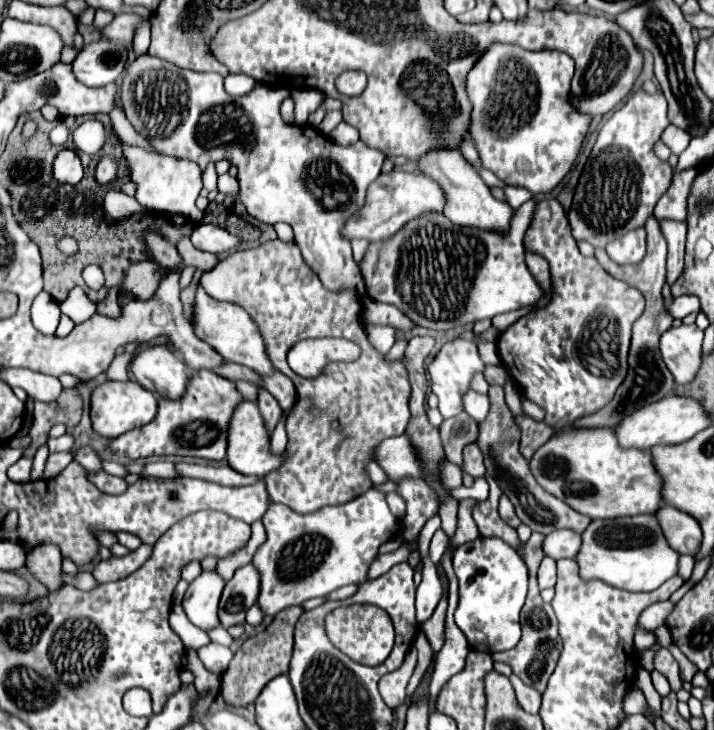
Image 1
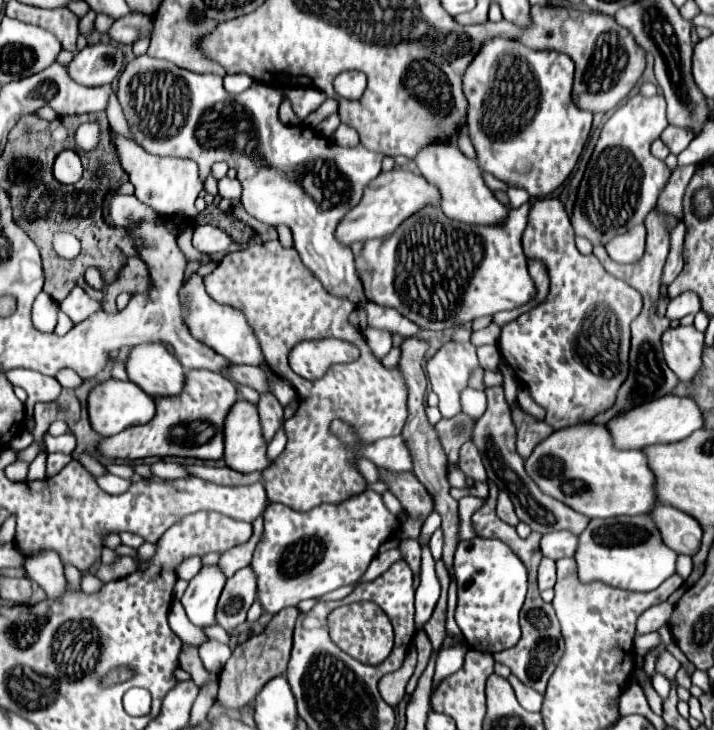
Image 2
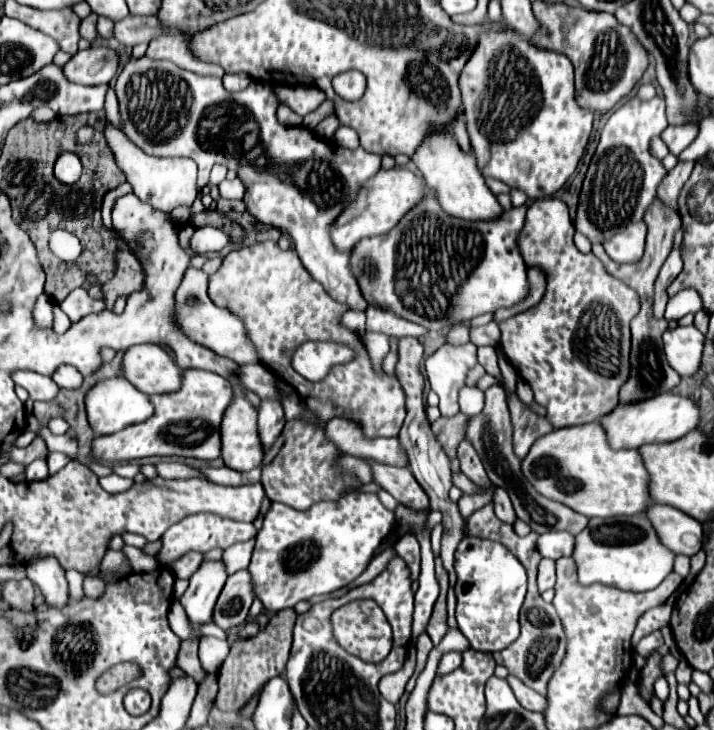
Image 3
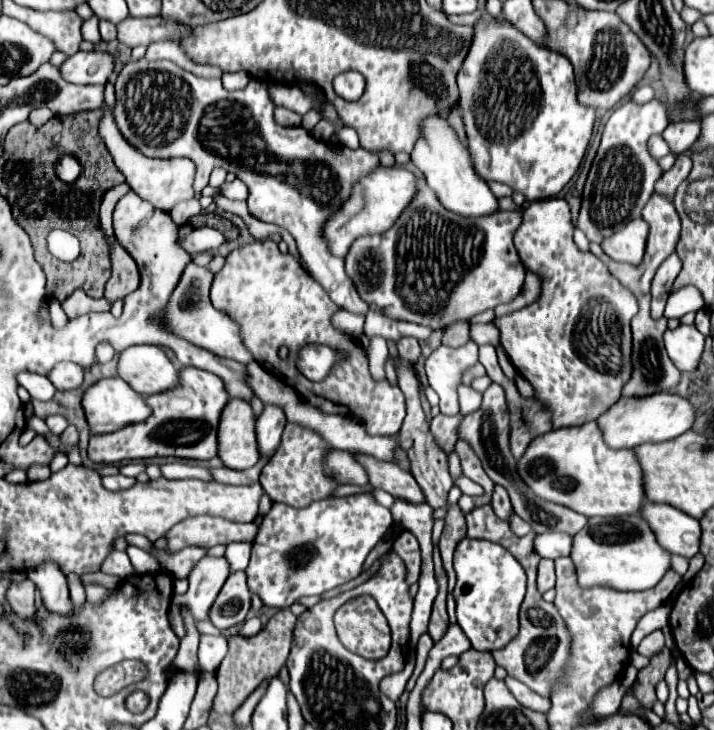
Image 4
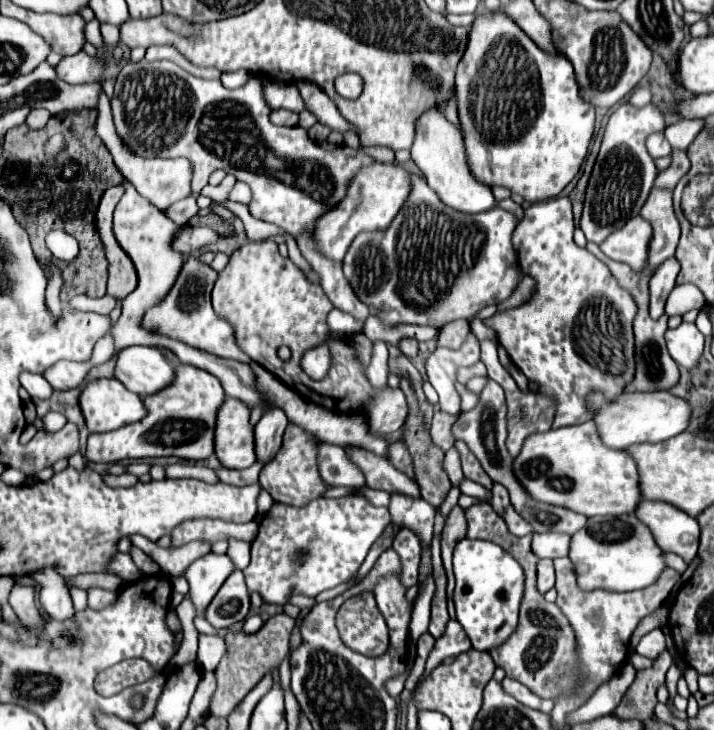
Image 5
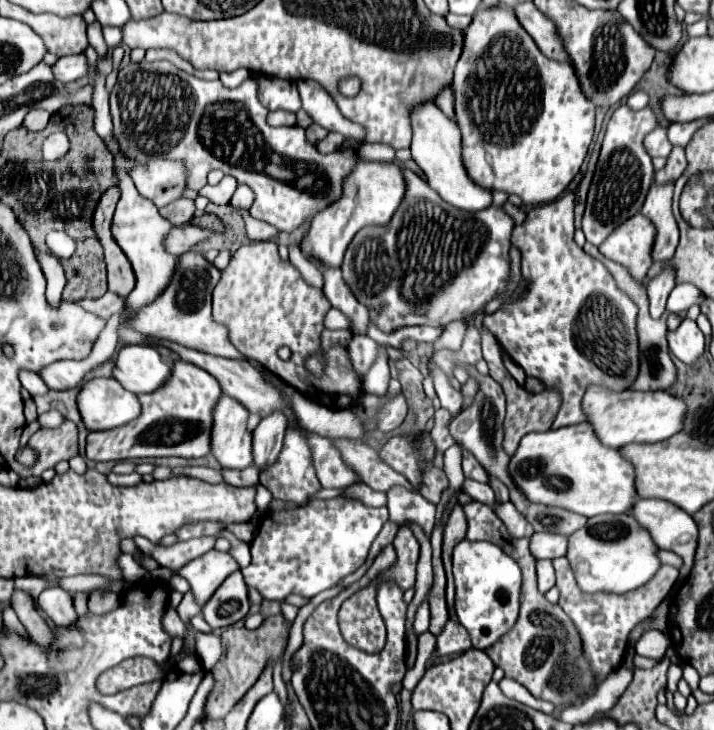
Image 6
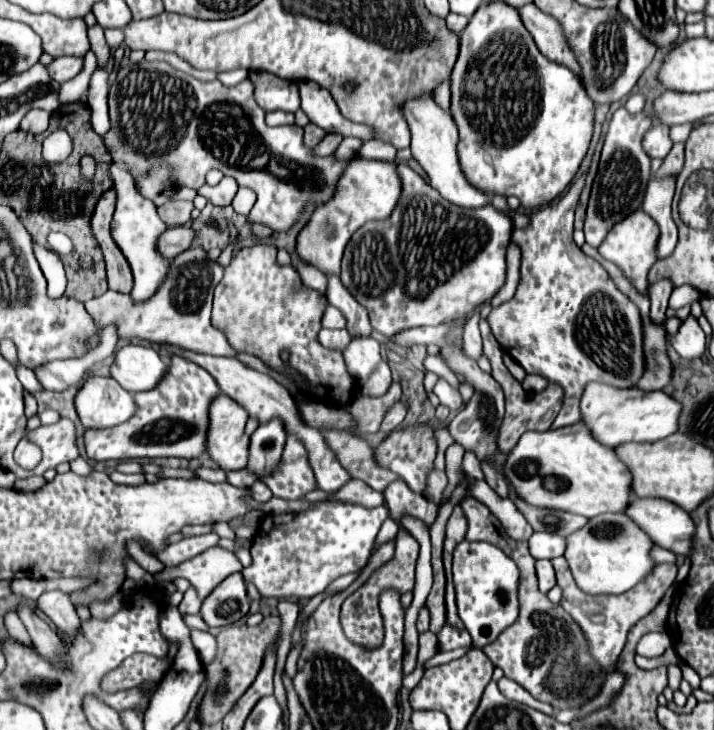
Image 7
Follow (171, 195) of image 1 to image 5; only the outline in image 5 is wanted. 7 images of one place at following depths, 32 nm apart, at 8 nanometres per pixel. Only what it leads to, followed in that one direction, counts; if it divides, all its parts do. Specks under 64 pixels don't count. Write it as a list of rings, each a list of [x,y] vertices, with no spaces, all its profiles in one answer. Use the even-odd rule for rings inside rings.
[[[100,90],[98,96],[98,118],[96,118],[96,134],[102,138],[102,142],[106,144],[106,148],[110,150],[110,154],[114,156],[114,162],[118,166],[118,170],[134,184],[134,188],[138,190],[140,196],[144,196],[146,200],[150,200],[156,208],[164,210],[170,204],[188,198],[190,196],[190,178],[192,178],[192,170],[190,170],[190,162],[184,158],[176,158],[176,160],[164,160],[164,158],[140,158],[134,156],[124,142],[120,140],[120,136],[114,130],[114,122],[112,122],[112,112],[110,112],[110,100],[104,94],[104,90]]]

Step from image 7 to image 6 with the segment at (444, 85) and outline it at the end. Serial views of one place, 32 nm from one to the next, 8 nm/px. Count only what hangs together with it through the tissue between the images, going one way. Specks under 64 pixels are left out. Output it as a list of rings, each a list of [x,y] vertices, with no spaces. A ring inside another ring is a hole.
[[[446,86],[446,88],[442,88],[440,90],[440,94],[436,96],[436,100],[434,100],[440,108],[442,108],[442,112],[446,114],[446,116],[450,116],[450,118],[454,118],[454,110],[450,110],[450,104],[454,102],[454,98],[452,98],[452,90],[450,90],[450,86]]]

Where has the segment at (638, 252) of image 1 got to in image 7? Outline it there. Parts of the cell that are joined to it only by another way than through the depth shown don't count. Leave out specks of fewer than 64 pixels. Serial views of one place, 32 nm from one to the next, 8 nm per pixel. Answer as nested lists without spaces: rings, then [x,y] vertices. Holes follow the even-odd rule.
[[[642,208],[638,212],[632,212],[632,216],[626,216],[626,220],[618,222],[602,240],[602,244],[598,246],[598,252],[618,264],[618,268],[622,268],[622,272],[626,272],[628,280],[638,286],[640,292],[648,290],[648,270],[652,268],[652,264],[658,260],[658,256],[654,256],[654,248],[658,244],[658,224],[654,224],[654,220],[650,216],[646,216],[646,212],[642,212]]]

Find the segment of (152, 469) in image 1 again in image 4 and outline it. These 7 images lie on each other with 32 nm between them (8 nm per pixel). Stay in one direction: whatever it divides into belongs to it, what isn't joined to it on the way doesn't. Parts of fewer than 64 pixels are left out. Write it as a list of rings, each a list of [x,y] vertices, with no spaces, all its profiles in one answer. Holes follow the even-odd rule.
[[[182,462],[164,464],[162,466],[162,474],[164,474],[164,478],[200,478],[200,480],[206,480],[206,482],[214,480],[208,468],[188,466],[188,464],[182,464]]]

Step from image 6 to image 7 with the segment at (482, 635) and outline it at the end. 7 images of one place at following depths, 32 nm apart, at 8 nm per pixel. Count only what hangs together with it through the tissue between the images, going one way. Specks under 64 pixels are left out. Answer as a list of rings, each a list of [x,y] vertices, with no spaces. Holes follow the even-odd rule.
[[[460,542],[454,550],[454,584],[460,620],[476,648],[494,642],[518,618],[518,566],[500,548],[488,542]]]

